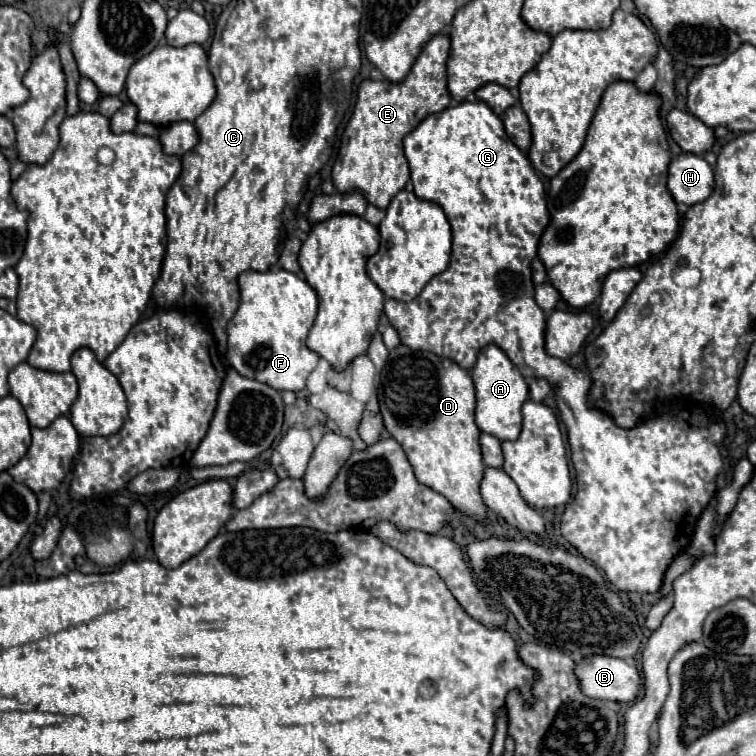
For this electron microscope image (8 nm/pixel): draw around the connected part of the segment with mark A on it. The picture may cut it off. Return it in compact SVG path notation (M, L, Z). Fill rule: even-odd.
M487 345L481 349L475 367L471 369L471 377L477 391L477 409L475 409L475 423L483 433L497 437L499 441L517 439L521 431L521 407L529 397L527 383L517 371L517 367L509 361L503 349L497 345Z

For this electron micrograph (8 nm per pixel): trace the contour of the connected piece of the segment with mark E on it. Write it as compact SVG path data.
M437 33L423 47L409 75L399 83L365 79L357 91L353 115L343 131L341 147L333 165L333 183L337 191L361 191L365 199L381 209L387 209L407 179L409 165L403 153L403 137L415 129L427 115L439 113L451 105L447 89L447 59L451 39L447 33Z

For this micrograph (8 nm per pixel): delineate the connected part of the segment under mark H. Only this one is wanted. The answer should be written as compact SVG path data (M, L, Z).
M681 153L669 165L669 183L667 183L675 203L695 205L705 201L715 189L711 165L693 153Z

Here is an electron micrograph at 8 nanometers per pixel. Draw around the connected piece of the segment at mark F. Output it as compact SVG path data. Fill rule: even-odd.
M285 269L241 273L239 309L227 325L227 359L243 377L267 383L277 391L301 391L319 355L305 345L307 331L317 315L317 293L309 283Z

